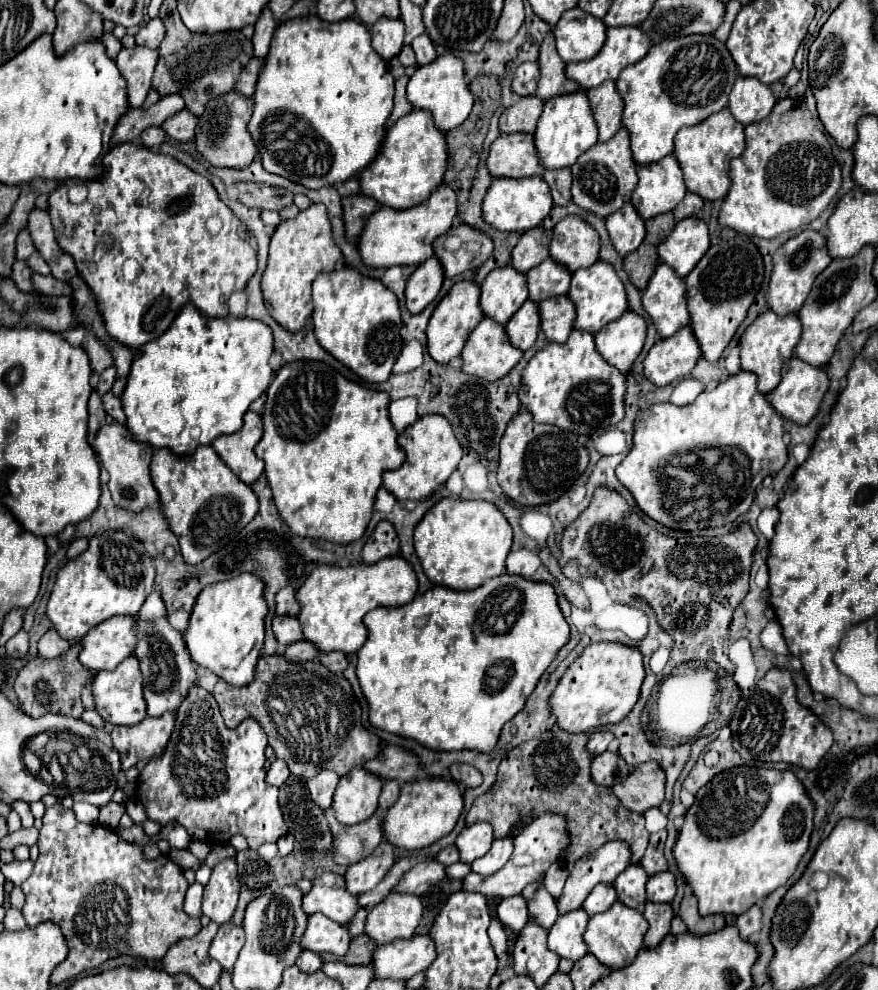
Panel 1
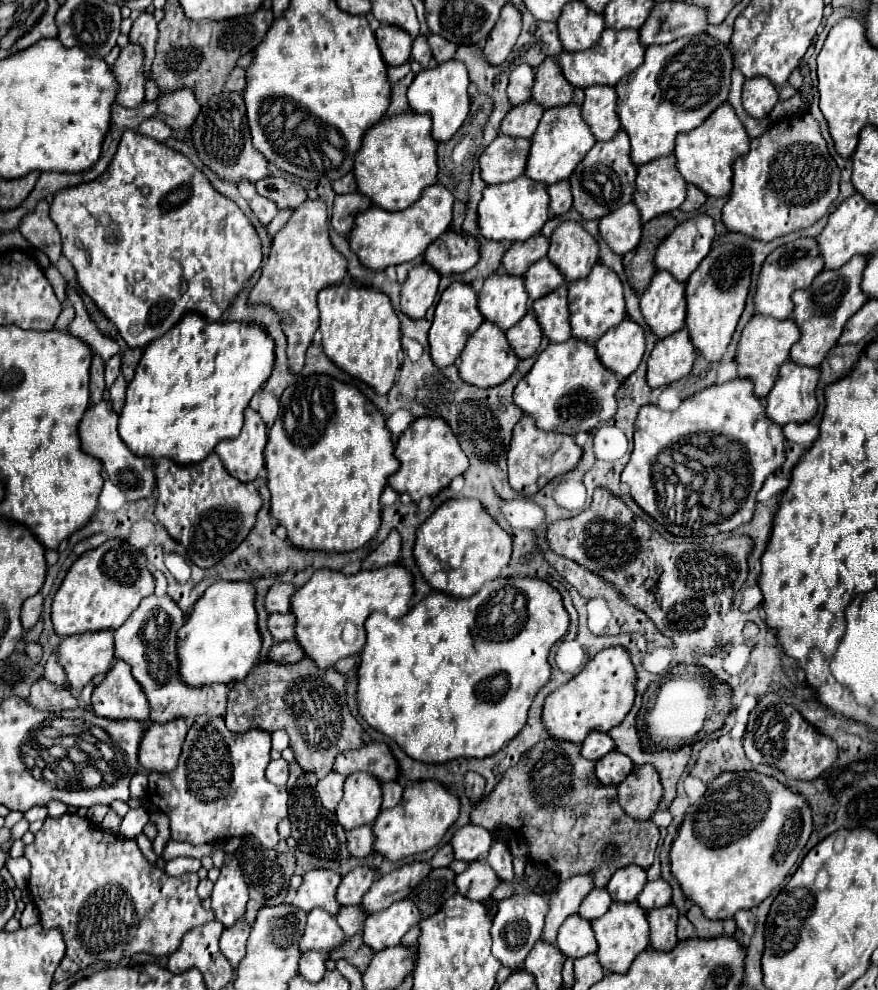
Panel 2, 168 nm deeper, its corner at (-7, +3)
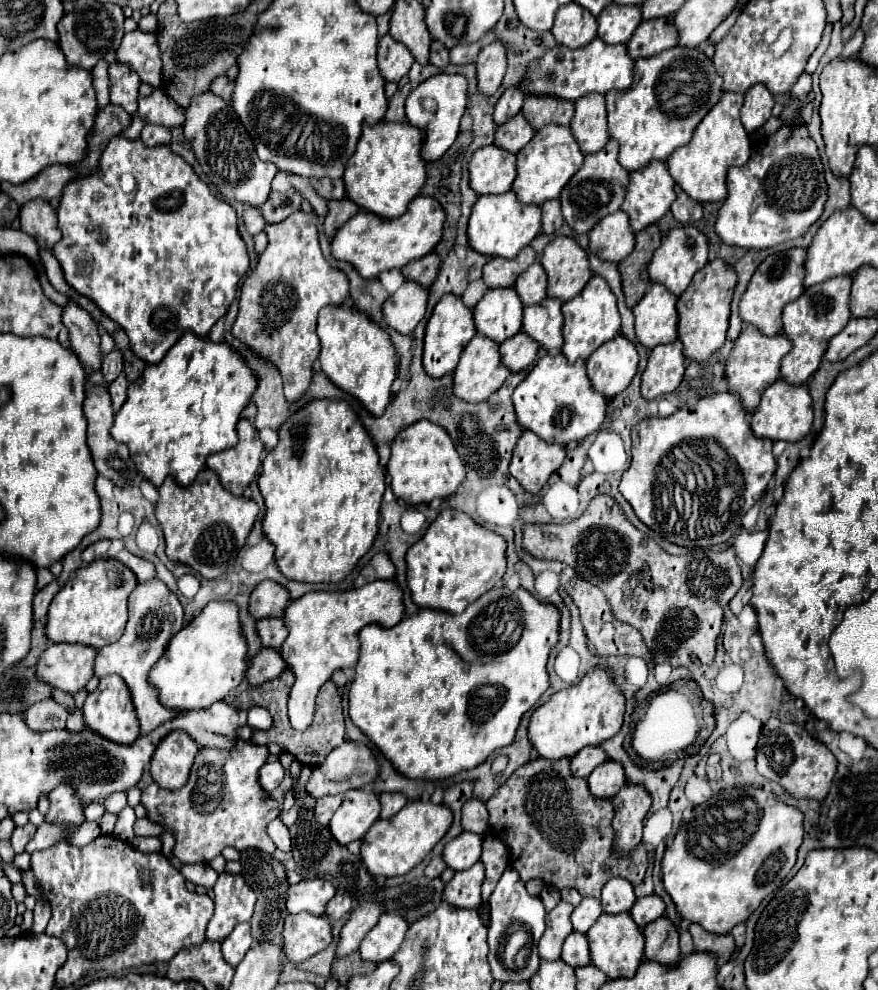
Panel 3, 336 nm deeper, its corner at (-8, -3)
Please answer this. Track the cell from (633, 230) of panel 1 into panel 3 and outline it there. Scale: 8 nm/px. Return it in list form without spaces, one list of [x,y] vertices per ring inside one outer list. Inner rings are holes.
[[[610,213],[588,233],[588,247],[604,261],[618,263],[634,249],[634,233],[630,229],[626,213]]]

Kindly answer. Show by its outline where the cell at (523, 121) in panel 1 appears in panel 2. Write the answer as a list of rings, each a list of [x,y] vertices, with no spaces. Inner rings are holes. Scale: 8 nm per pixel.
[[[527,101],[527,103],[515,105],[501,121],[501,133],[509,137],[531,139],[541,117],[543,117],[543,107],[539,103]]]

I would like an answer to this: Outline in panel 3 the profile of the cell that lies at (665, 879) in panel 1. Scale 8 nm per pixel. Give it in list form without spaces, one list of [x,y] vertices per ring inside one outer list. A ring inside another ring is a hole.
[[[650,895],[650,897],[638,899],[638,901],[634,903],[630,915],[632,915],[632,919],[636,921],[638,927],[646,927],[648,923],[656,921],[658,917],[662,917],[664,909],[666,909],[664,901],[662,901],[658,895]]]

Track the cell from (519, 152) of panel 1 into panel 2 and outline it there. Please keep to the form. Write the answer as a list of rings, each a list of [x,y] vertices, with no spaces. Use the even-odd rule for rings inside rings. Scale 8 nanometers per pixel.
[[[499,135],[479,157],[483,181],[493,185],[521,177],[527,167],[529,145],[529,139]]]

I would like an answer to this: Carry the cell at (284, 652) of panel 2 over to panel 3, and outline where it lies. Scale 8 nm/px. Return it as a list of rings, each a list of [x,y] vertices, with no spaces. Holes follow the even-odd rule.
[[[262,649],[250,659],[248,671],[246,671],[246,681],[256,687],[266,681],[272,681],[278,677],[282,671],[286,671],[286,663],[280,659],[280,653],[276,649]]]

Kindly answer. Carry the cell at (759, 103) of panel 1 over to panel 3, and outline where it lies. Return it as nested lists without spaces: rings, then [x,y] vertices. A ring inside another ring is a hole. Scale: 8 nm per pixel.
[[[754,85],[748,89],[748,93],[744,95],[744,105],[742,105],[742,125],[748,133],[760,129],[774,107],[774,97],[772,93],[764,87],[764,85]]]

